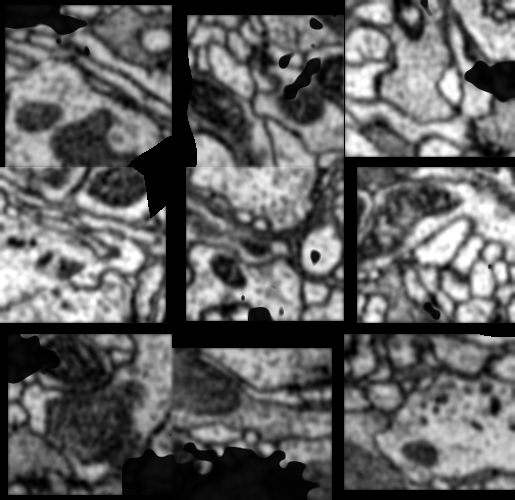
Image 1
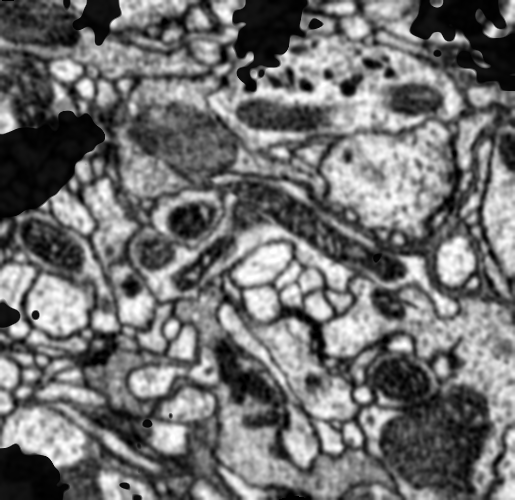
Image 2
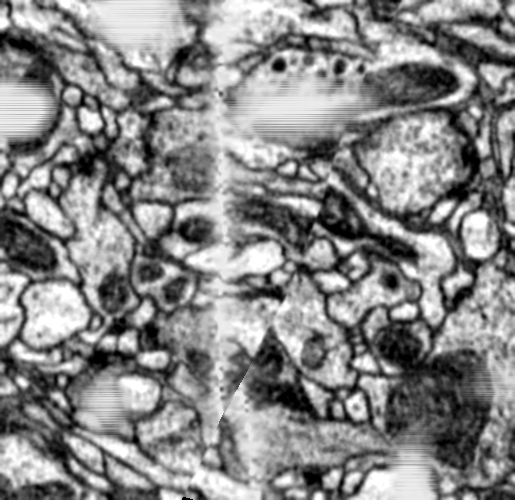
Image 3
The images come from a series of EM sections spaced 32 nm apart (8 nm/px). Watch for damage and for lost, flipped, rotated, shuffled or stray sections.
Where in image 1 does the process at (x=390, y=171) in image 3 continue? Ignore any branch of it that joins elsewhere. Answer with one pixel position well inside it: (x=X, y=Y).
(x=270, y=168)

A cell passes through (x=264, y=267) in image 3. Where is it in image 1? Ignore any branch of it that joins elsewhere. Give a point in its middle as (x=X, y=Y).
(x=442, y=249)

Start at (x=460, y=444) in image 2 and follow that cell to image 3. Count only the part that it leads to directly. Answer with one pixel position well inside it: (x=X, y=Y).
(x=456, y=415)

